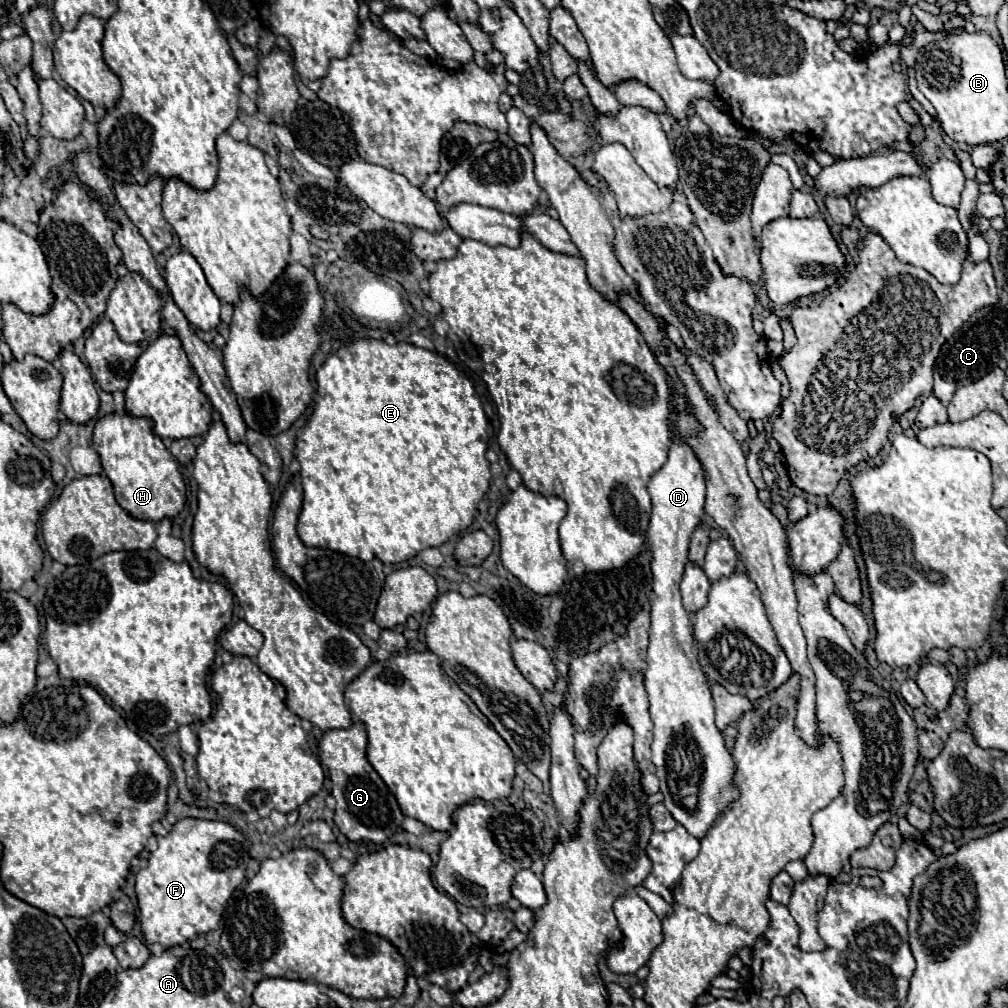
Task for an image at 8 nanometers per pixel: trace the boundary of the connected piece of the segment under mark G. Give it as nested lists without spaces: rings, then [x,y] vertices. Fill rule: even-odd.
[[[352,722],[350,728],[328,730],[318,742],[320,762],[328,768],[332,780],[332,796],[336,798],[334,822],[348,840],[372,840],[382,844],[394,832],[400,830],[404,814],[398,808],[396,798],[386,788],[382,778],[366,760],[366,728],[362,722]]]

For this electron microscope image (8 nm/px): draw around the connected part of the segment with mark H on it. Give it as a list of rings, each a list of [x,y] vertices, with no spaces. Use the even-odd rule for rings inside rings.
[[[110,414],[104,416],[102,420],[96,422],[94,426],[94,440],[92,440],[92,448],[100,454],[102,458],[102,468],[104,474],[110,478],[114,492],[116,492],[116,500],[118,504],[136,520],[148,520],[158,524],[164,518],[174,518],[182,512],[184,504],[186,504],[186,484],[184,478],[178,470],[178,462],[176,458],[166,450],[164,442],[152,434],[150,430],[150,420],[148,418],[134,418],[134,416],[118,416],[118,414]]]

